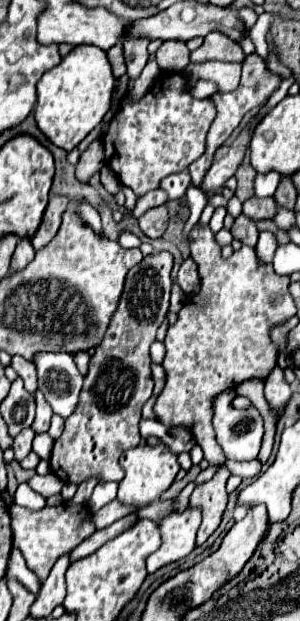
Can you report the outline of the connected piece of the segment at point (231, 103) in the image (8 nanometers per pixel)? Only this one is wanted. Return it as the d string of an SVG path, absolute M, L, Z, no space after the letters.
M253 52L253 54L247 54L245 60L243 60L243 78L241 78L241 84L239 84L239 92L227 92L227 94L213 94L211 100L215 102L215 108L217 108L217 116L207 132L207 146L205 146L205 152L201 158L197 158L191 166L189 166L189 172L191 172L191 178L193 178L193 186L199 186L207 168L211 166L211 160L213 160L213 152L231 136L231 132L239 126L239 122L243 120L243 116L259 106L263 106L267 102L267 98L279 88L281 84L281 76L279 74L273 74L265 60Z

